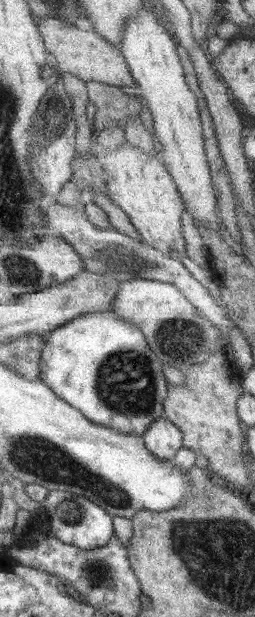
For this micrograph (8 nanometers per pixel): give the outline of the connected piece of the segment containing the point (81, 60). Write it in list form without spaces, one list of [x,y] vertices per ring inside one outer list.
[[[41,17],[39,29],[43,33],[43,39],[47,41],[49,53],[57,59],[55,73],[63,73],[63,75],[73,73],[79,79],[83,79],[85,83],[97,81],[97,83],[105,83],[105,85],[113,85],[113,87],[121,87],[121,85],[137,87],[137,81],[131,73],[131,65],[127,63],[123,49],[115,47],[99,33],[83,31],[83,29],[75,27],[75,23],[59,19],[59,17]]]

